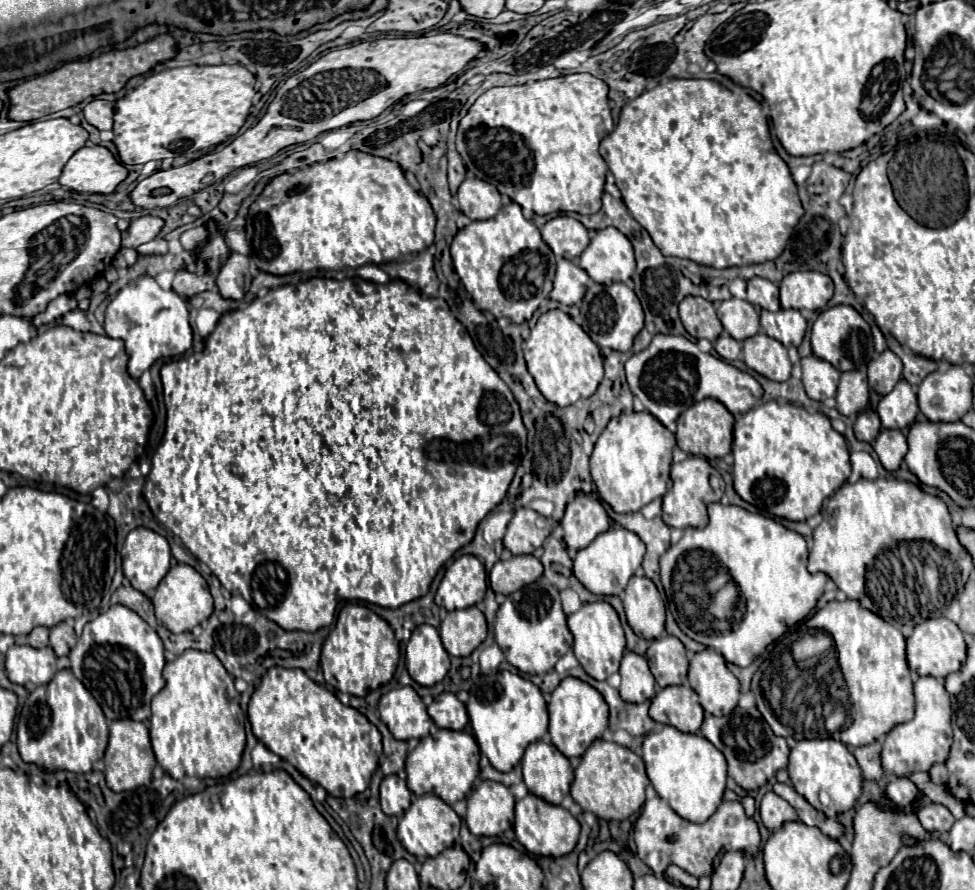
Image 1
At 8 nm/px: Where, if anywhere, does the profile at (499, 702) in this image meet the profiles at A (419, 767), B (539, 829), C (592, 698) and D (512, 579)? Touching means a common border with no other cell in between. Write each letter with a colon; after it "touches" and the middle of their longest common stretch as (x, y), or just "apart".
A: touches (475, 740)
B: apart
C: touches (548, 717)
D: apart

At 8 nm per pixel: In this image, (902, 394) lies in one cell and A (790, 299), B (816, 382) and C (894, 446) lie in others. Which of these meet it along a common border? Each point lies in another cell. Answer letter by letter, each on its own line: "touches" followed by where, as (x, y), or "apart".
A: apart
B: apart
C: touches (892, 429)

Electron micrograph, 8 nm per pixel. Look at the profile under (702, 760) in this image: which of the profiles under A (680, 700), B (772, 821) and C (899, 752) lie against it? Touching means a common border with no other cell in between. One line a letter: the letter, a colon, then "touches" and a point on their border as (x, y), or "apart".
A: touches (679, 729)
B: apart
C: apart

